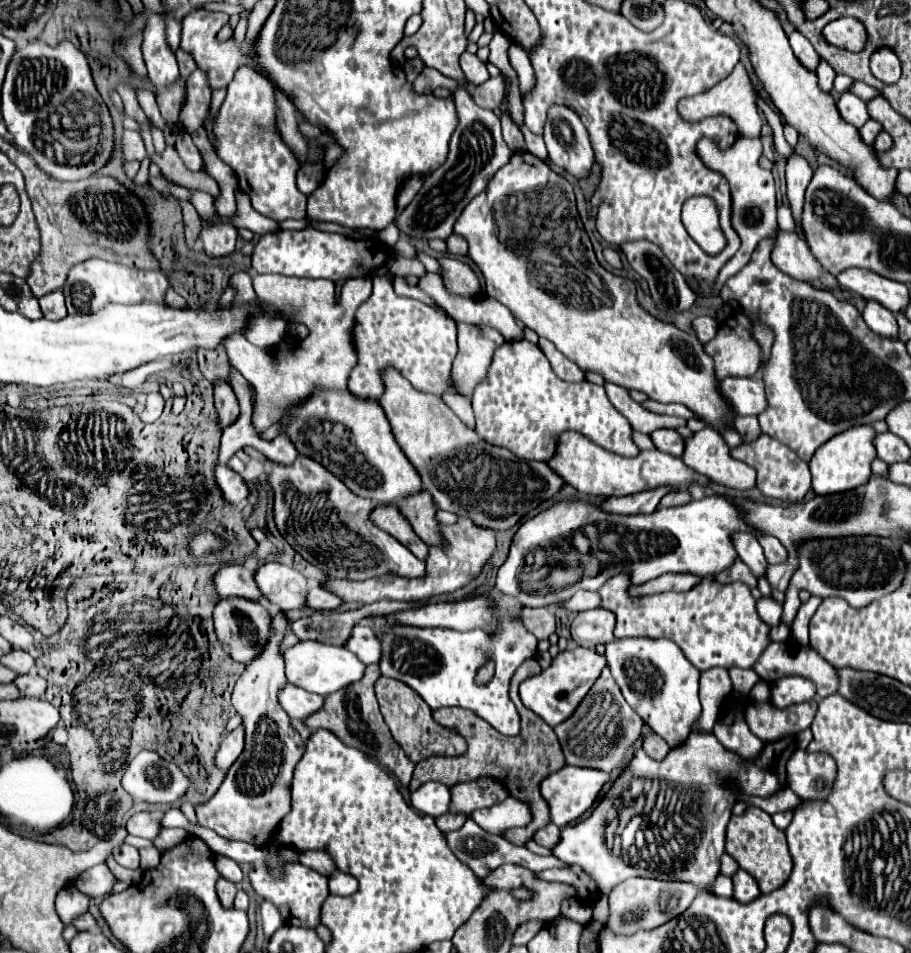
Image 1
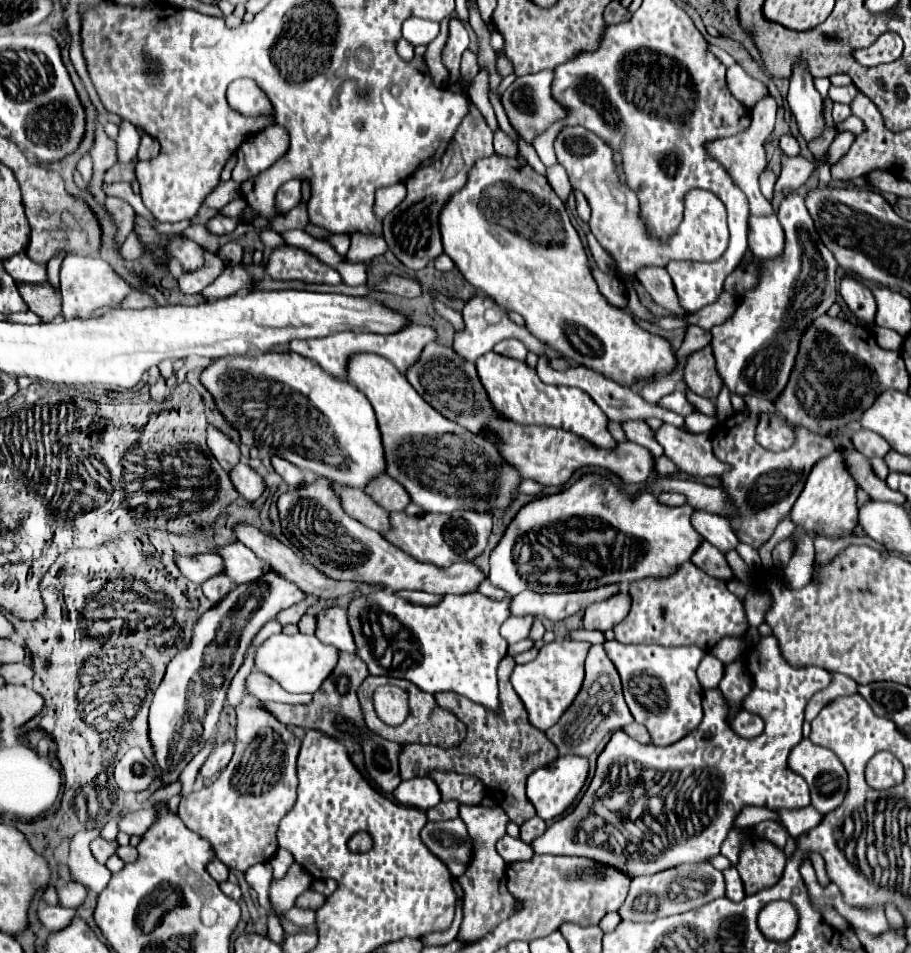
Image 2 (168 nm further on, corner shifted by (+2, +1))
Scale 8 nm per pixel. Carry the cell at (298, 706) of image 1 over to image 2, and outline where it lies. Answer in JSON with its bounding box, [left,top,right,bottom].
[246,671,312,705]

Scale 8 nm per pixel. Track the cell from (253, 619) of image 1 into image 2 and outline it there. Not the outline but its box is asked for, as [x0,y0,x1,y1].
[202,577,236,605]

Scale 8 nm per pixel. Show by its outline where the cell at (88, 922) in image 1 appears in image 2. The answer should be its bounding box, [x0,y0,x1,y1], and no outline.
[38,907,76,933]

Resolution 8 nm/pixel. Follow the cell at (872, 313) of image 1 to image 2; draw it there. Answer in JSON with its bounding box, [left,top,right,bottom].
[840,277,878,325]

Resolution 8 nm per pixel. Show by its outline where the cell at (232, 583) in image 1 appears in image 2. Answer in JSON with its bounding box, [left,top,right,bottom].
[178,553,224,585]

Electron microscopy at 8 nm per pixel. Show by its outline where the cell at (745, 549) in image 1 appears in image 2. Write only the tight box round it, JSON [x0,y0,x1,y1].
[692,511,740,555]

